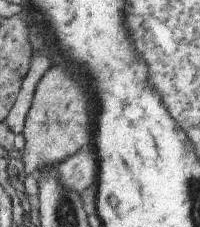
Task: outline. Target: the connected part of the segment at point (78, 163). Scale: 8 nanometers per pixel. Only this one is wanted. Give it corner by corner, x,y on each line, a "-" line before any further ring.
90,145
90,149
81,148
78,153
58,164
56,169
58,169
64,189
80,193
86,187
94,185
96,183
96,163
98,163
96,151
92,151
92,145

